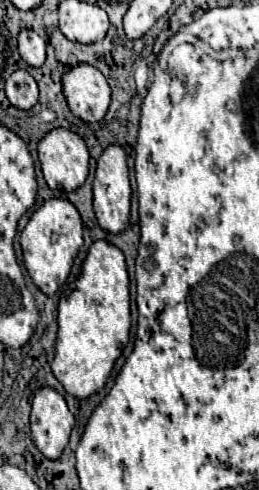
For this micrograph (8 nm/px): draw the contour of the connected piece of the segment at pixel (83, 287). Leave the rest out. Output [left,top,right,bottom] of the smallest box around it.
[51,241,129,399]

